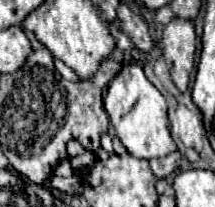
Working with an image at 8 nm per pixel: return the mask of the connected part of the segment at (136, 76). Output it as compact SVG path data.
M131 63L121 69L121 73L109 83L103 105L111 119L115 135L121 139L121 143L133 157L157 159L157 157L165 157L165 155L177 151L177 145L169 133L167 101L155 89L155 85L145 77L141 65Z

